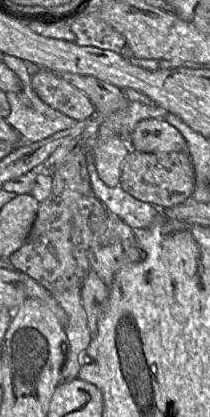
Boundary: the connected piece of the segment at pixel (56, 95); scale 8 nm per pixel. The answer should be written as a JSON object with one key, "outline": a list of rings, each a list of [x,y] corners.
{"outline":[[[50,70],[33,74],[31,87],[44,103],[77,122],[96,113],[94,104],[85,93]]]}

